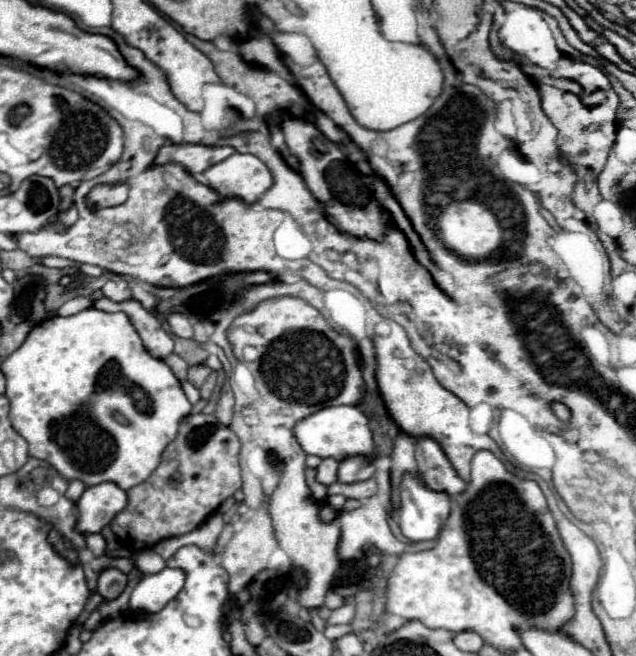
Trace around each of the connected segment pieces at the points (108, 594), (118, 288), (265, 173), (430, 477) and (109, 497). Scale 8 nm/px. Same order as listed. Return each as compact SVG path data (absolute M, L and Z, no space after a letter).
M104 568L98 574L98 594L106 600L116 600L124 592L126 582L126 574L122 574L118 568Z
M110 280L104 284L102 288L104 296L110 298L112 302L126 302L126 300L132 300L132 290L130 290L130 284L126 280Z
M234 152L230 158L210 166L204 172L208 186L220 194L218 202L226 198L238 198L246 204L256 202L270 186L270 170L252 154Z
M432 438L416 440L416 462L418 472L430 490L446 492L448 496L458 496L466 490L466 482L458 478L442 448Z
M102 482L84 490L76 502L78 520L76 530L80 534L98 534L112 518L126 506L126 492L112 482Z

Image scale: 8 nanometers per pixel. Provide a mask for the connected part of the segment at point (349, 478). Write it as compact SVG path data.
M350 458L346 462L340 462L338 468L338 482L342 484L354 484L354 482L364 482L374 476L376 466L368 464L364 458Z

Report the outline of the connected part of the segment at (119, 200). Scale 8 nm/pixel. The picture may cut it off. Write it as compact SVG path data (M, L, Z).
M126 182L118 184L96 184L88 194L86 194L86 204L92 212L104 210L104 208L114 208L120 206L128 200L130 186Z

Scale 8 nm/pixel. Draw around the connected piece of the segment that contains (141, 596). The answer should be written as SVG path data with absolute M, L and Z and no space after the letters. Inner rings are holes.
M164 568L158 574L144 576L130 596L130 608L134 612L152 614L162 610L174 594L184 586L184 574L178 568Z

